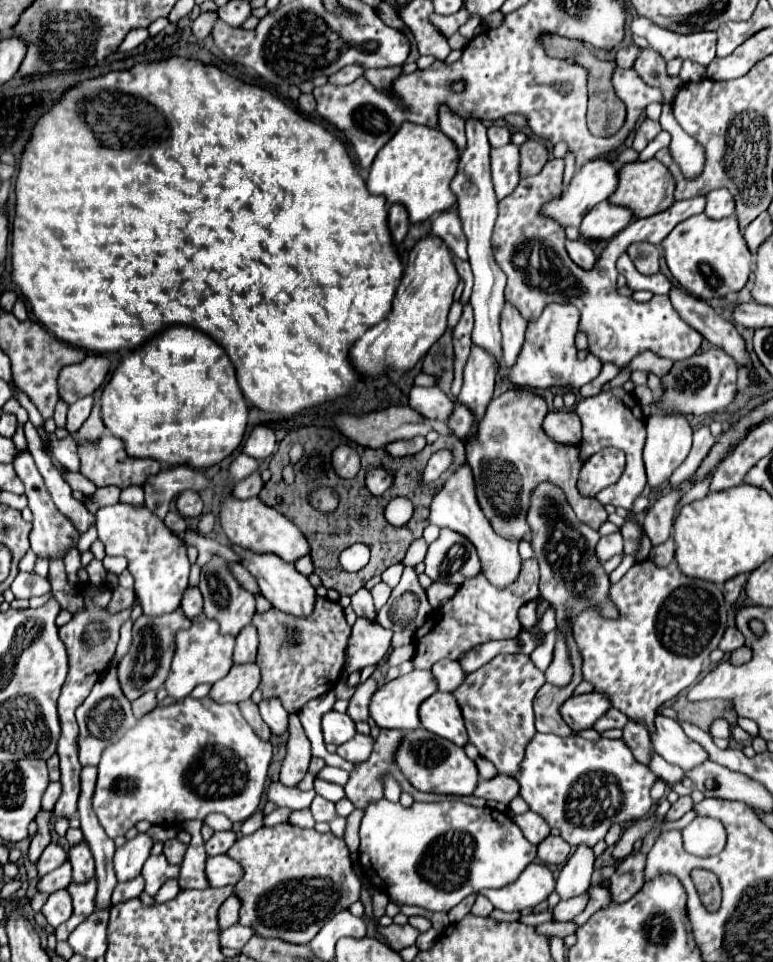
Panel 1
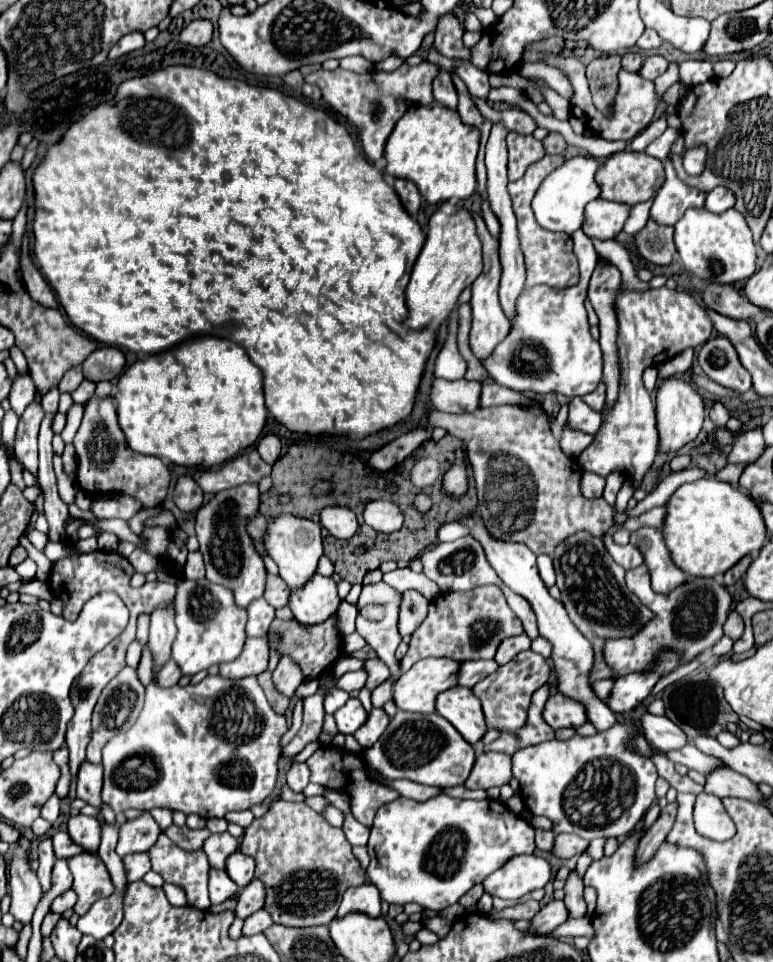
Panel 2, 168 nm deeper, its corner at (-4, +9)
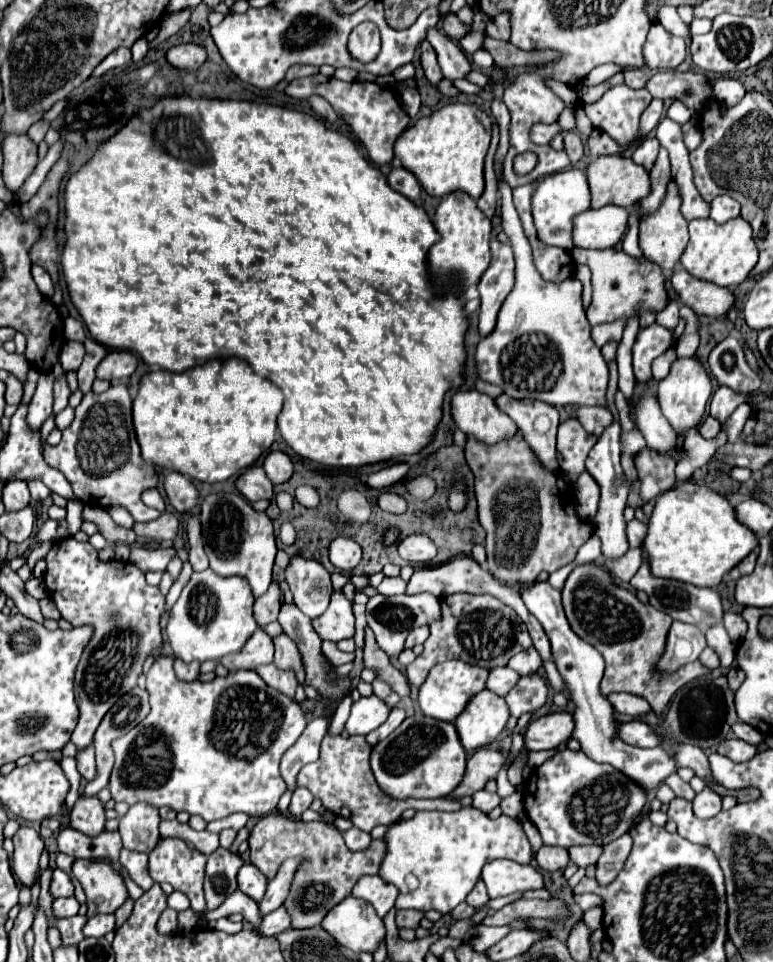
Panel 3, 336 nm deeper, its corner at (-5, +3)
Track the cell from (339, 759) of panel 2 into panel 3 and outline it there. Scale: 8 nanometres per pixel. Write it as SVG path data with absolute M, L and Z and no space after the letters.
M325 734L321 742L321 756L317 762L307 764L301 768L297 776L297 784L307 788L315 798L323 802L323 808L335 816L343 816L351 820L359 830L371 832L375 826L393 824L401 818L403 810L459 810L463 808L461 802L451 802L445 798L439 800L393 800L381 792L375 782L375 776L369 766L371 746L367 744L365 736L333 736Z

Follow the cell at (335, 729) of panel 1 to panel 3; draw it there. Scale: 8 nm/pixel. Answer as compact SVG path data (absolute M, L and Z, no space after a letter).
M371 694L367 698L359 698L351 706L351 714L349 714L345 728L349 734L365 736L371 730L379 728L387 720L389 712L391 712L391 708L381 698L377 698L375 694Z

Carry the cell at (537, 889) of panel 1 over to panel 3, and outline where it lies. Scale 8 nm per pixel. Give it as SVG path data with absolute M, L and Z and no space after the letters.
M493 860L485 864L481 874L489 898L507 896L517 890L535 890L543 888L543 876L537 868L529 864L517 864L513 860Z

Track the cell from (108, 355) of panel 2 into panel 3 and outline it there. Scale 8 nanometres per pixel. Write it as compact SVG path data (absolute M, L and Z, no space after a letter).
M111 350L97 366L97 378L101 380L127 380L137 368L137 356L127 350Z

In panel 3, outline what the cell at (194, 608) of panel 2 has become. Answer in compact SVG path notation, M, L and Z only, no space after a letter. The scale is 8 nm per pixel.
M211 568L193 572L181 596L173 604L171 620L165 628L175 656L183 662L205 662L241 650L249 636L257 630L257 622L253 618L253 600L255 598L249 590L249 582L245 582L241 576L221 578L219 574L213 574Z

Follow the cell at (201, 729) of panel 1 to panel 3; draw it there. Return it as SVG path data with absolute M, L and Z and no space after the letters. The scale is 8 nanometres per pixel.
M159 656L155 660L153 668L147 674L147 692L149 692L149 704L151 704L151 710L149 710L147 718L141 724L137 724L133 730L129 730L125 736L121 736L121 738L117 738L113 742L113 750L115 750L115 758L117 760L115 760L115 768L111 772L109 790L111 790L111 798L115 802L127 802L127 804L149 802L155 808L171 806L177 812L185 810L189 814L199 814L199 816L205 818L205 822L219 820L219 818L225 818L229 814L235 814L235 812L243 812L243 814L247 814L251 818L261 818L261 816L271 814L277 808L277 802L279 802L279 798L285 792L285 782L283 782L281 772L279 772L281 756L285 754L285 750L289 750L297 742L297 738L303 734L303 730L307 726L307 716L305 716L301 704L295 698L285 698L285 694L281 694L279 690L273 690L273 688L265 686L265 682L259 678L259 674L255 670L237 670L237 672L233 672L229 676L217 676L215 680L211 680L207 684L201 682L201 680L181 682L175 676L171 656Z

